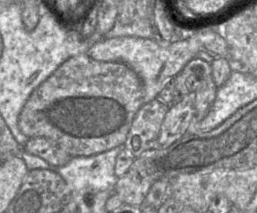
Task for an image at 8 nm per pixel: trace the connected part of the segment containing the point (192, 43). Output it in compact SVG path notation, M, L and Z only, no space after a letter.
M193 34L190 38L165 42L152 38L121 36L101 37L88 49L87 55L97 61L120 62L129 66L141 79L144 89L144 103L157 98L166 83L181 73L184 66L201 51L201 43Z

